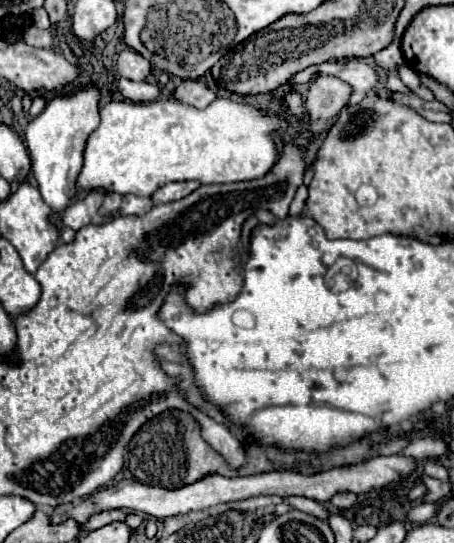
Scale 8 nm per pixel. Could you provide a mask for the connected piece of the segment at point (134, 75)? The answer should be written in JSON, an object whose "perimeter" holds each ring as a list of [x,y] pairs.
{"perimeter":[[[123,50],[119,54],[119,60],[117,60],[117,68],[119,68],[119,74],[123,78],[129,78],[129,80],[145,80],[149,74],[151,74],[151,64],[149,60],[145,60],[141,54],[137,54],[135,50]]]}

